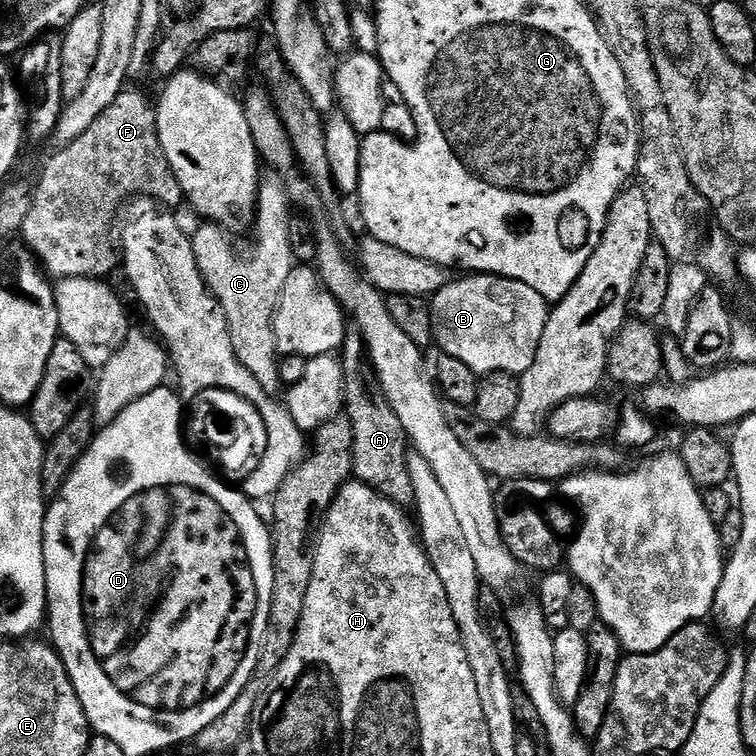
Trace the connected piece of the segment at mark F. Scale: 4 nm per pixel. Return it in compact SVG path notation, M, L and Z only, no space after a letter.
M121 92L110 106L106 106L106 110L102 110L102 114L98 114L96 121L90 125L90 130L86 130L86 134L82 134L82 138L63 145L56 151L60 152L49 158L40 181L35 181L30 214L26 214L22 237L24 236L23 243L40 267L57 281L79 276L108 278L115 268L117 271L121 267L122 256L114 247L112 223L133 198L157 201L168 210L176 210L172 208L185 203L182 186L166 158L158 136L153 101L148 101L140 92Z

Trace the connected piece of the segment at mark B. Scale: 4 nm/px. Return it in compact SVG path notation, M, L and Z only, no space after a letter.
M468 274L464 280L453 279L442 290L431 297L432 334L435 343L440 344L439 351L446 356L458 358L458 362L466 362L470 370L477 374L489 372L511 372L522 374L530 370L534 358L538 354L538 342L542 342L542 330L546 330L546 322L550 311L549 301L538 294L526 282L511 280L505 276L487 274Z

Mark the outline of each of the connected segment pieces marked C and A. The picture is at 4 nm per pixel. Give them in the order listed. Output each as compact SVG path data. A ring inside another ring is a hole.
M265 175L260 181L260 198L258 211L254 217L256 241L252 248L239 248L232 241L227 227L211 222L201 223L201 228L191 233L190 239L194 250L194 262L198 262L198 270L202 274L204 284L212 291L212 296L222 306L226 314L226 322L230 330L230 342L234 346L234 354L239 356L242 366L258 378L258 386L266 390L266 394L279 397L282 383L279 376L280 360L276 350L276 335L274 334L274 318L276 307L280 301L282 290L286 286L286 278L290 278L294 267L292 247L290 246L290 197L285 181L276 176Z
M356 330L344 333L342 349L344 366L344 408L354 430L352 443L352 470L355 479L361 484L381 492L387 500L401 506L408 506L415 498L407 469L407 454L410 444L405 437L402 423L383 393L375 367L366 351L363 337Z

